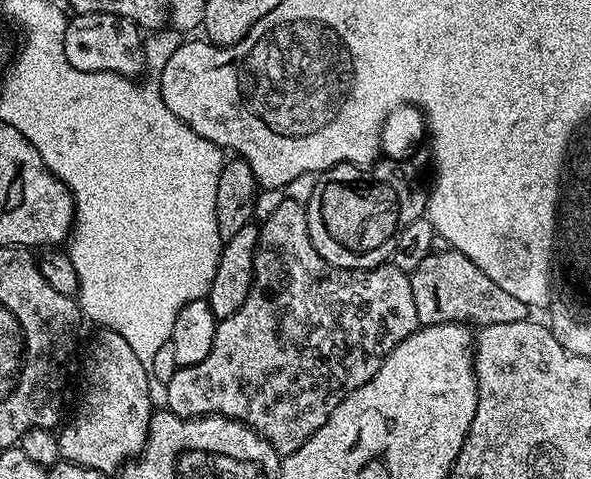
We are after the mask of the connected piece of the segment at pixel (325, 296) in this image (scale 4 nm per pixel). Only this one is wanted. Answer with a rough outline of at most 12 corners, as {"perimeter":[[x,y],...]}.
{"perimeter":[[262,219],[245,304],[166,409],[300,444],[419,321],[396,266]]}

